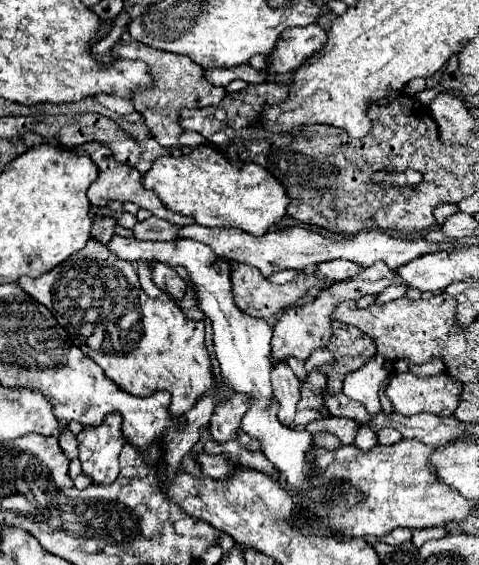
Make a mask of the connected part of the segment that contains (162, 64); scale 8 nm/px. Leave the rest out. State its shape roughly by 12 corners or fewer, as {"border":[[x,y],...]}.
{"border":[[118,41],[114,57],[150,65],[154,83],[132,97],[150,133],[180,149],[182,109],[218,105],[188,55]]}

